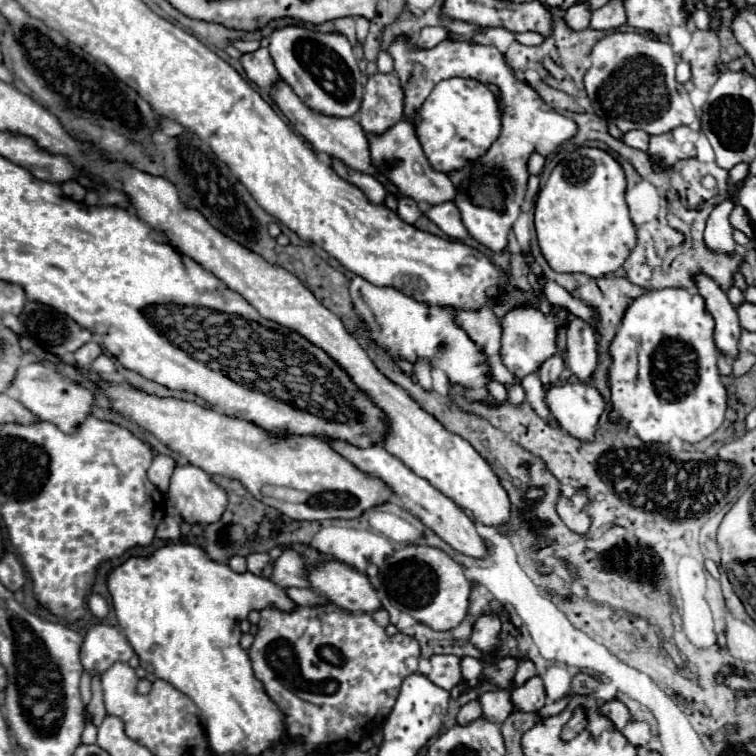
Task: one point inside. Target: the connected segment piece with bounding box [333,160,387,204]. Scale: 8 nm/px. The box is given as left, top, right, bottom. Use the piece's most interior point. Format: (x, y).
(367, 184)

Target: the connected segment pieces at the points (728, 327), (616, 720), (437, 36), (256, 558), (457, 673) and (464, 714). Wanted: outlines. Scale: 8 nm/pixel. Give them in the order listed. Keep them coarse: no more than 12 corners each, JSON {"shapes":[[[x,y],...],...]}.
{"shapes":[[[709,276],[699,294],[715,320],[717,350],[739,354],[741,326],[727,294]],[[619,700],[607,702],[601,710],[617,730],[631,722],[629,708]],[[423,28],[413,36],[415,46],[431,48],[443,42],[449,30]],[[249,554],[247,570],[269,578],[273,560],[269,554]],[[435,654],[429,658],[429,680],[451,690],[461,680],[457,656]],[[471,700],[461,706],[457,724],[471,724],[481,718],[481,704]]]}

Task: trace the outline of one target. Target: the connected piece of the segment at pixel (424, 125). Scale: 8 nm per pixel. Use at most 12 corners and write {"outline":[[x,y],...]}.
{"outline":[[439,82],[415,120],[437,172],[479,160],[501,134],[493,92]]}

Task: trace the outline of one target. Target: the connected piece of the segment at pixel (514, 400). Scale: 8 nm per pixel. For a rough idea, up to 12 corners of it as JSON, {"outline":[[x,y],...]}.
{"outline":[[519,382],[507,386],[509,402],[521,406],[525,392]]}

